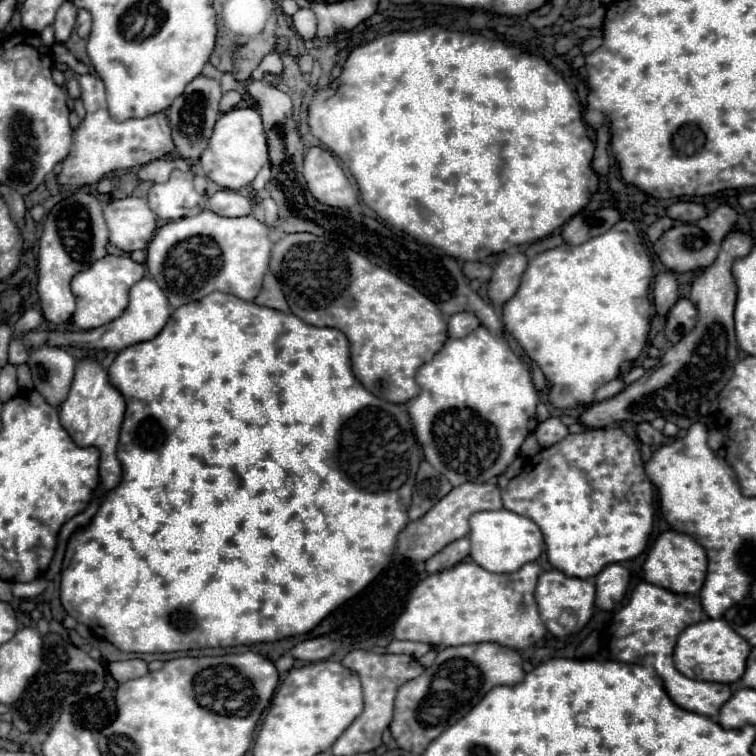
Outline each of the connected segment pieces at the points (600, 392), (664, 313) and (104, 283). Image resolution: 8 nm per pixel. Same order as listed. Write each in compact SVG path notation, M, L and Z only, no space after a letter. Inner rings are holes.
M616 378L598 388L595 393L595 401L603 401L604 399L608 399L619 393L625 387L624 382L622 382L621 379Z
M666 271L666 273L660 273L654 281L654 307L656 307L656 313L666 319L668 317L668 311L670 307L676 303L678 299L678 281L676 281L676 275Z
M104 255L94 261L86 271L80 271L72 279L72 291L78 299L78 309L72 315L72 323L78 325L78 329L96 329L118 319L118 315L126 309L130 287L142 277L144 265L132 261L130 255Z

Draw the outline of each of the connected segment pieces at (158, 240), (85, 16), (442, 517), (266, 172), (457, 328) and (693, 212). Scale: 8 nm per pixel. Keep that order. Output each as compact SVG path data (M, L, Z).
M210 209L194 217L176 219L174 223L162 225L150 241L146 251L148 275L162 287L172 309L198 301L212 291L230 293L242 301L254 301L268 271L272 249L268 231L268 225L254 215L228 219Z
M80 9L78 11L78 19L76 19L76 33L86 39L90 35L90 27L92 27L92 17L86 9Z
M464 483L462 487L454 487L450 495L442 497L424 517L418 521L410 521L406 529L398 535L398 553L404 555L410 561L424 563L430 557L434 557L438 551L442 551L448 543L466 537L470 527L468 527L468 517L476 511L494 511L502 509L502 499L500 499L500 489L490 483Z
M266 163L266 165L260 169L260 173L256 175L256 179L252 181L252 189L254 189L254 191L262 191L262 189L268 185L268 181L270 181L270 163Z
M458 313L452 315L448 319L448 337L450 339L462 339L466 335L470 335L470 331L474 331L478 327L478 319L470 313Z
M676 201L666 209L666 215L676 221L694 223L706 215L706 207L700 203L694 203L694 201Z

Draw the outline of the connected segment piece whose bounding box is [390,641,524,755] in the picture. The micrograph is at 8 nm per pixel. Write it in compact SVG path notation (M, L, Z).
M478 643L462 647L444 647L438 651L434 663L424 673L398 689L394 719L390 731L398 747L422 755L430 741L434 741L444 729L462 719L492 687L516 685L524 679L522 657L516 649L500 643Z

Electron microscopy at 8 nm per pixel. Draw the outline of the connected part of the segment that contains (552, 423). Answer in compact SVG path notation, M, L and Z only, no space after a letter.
M550 417L542 423L538 423L538 427L534 431L534 437L538 439L540 447L550 447L550 445L562 441L566 435L568 435L568 427L558 417Z

